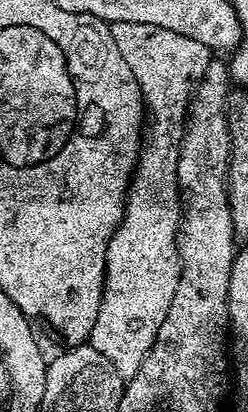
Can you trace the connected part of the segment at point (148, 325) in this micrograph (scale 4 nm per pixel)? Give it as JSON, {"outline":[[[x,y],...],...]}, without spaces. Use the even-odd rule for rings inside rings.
{"outline":[[[114,22],[110,28],[114,43],[118,43],[118,51],[122,51],[122,59],[126,59],[126,63],[130,63],[130,71],[134,71],[145,106],[150,108],[146,117],[146,140],[128,187],[124,217],[106,251],[104,294],[98,307],[98,319],[94,319],[90,343],[106,355],[106,359],[110,359],[120,374],[129,378],[142,367],[148,348],[158,335],[158,327],[162,327],[162,319],[166,319],[174,291],[178,291],[182,194],[176,168],[180,140],[184,138],[189,122],[188,107],[196,87],[214,57],[197,40],[162,27]],[[152,105],[161,105],[164,109],[152,108]]]}

